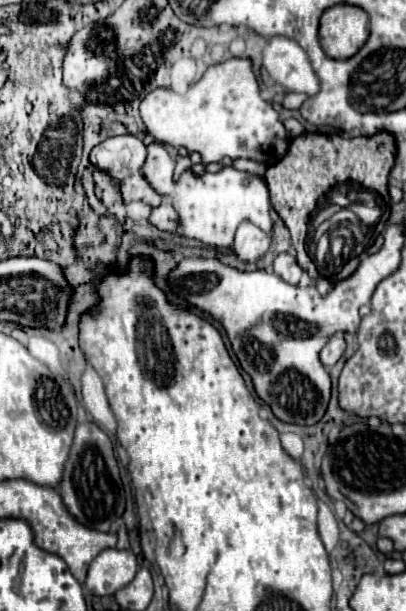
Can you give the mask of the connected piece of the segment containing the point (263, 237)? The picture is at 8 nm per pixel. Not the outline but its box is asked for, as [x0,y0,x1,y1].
[234,223,270,261]

